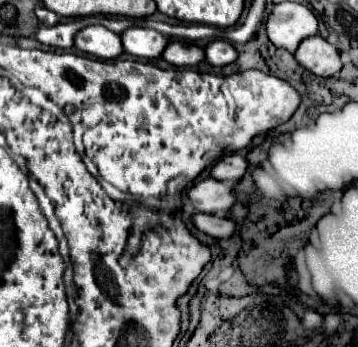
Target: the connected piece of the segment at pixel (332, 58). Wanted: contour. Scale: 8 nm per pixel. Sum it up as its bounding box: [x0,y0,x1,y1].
[294,36,342,78]

